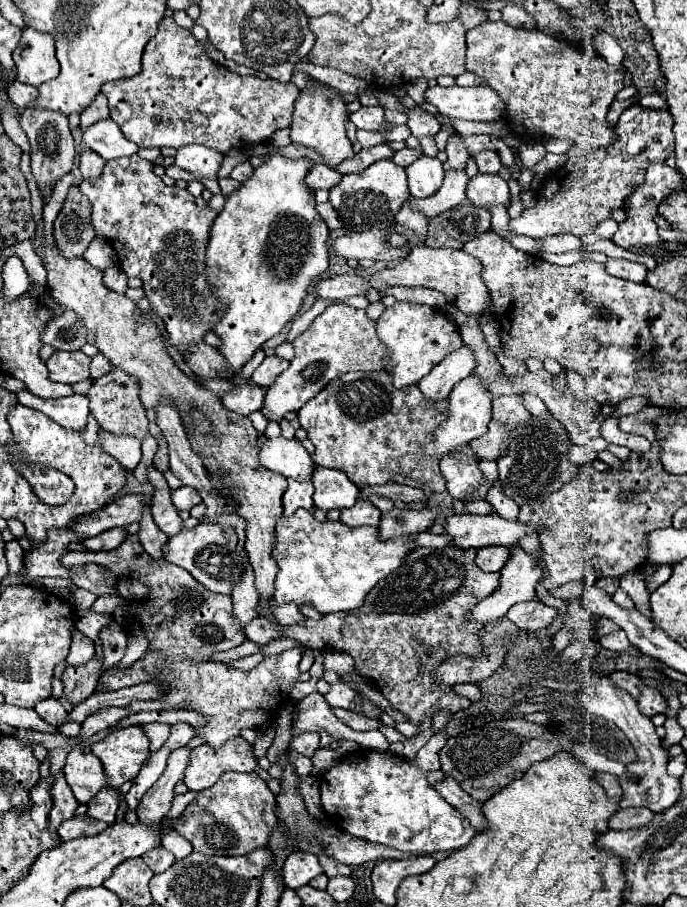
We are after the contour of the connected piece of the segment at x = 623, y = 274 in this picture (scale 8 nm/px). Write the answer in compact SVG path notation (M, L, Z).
M609 259L605 263L607 273L613 273L613 277L625 279L625 281L635 281L635 283L645 283L649 269L643 263L627 261L627 259Z

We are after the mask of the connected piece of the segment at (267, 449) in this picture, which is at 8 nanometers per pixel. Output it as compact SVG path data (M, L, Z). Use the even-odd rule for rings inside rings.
M285 437L267 439L259 451L259 463L265 469L271 469L283 477L291 477L297 481L309 481L315 469L301 441Z

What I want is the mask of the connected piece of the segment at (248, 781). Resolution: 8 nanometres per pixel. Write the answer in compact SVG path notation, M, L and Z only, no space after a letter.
M227 771L211 789L197 793L195 801L187 805L173 829L185 837L197 853L247 855L249 851L267 845L269 835L277 825L275 807L275 795L257 773Z

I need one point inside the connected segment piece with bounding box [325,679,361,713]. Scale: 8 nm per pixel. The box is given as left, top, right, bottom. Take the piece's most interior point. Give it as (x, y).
(340, 695)

